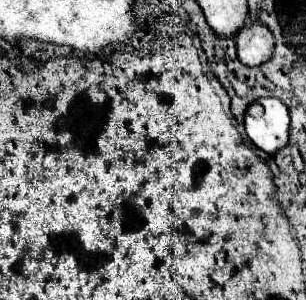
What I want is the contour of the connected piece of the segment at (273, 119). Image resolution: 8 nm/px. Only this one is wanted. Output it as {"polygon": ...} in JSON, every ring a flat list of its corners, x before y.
{"polygon":[[276,98,258,100,264,108,262,118,246,118,246,134,256,148,266,154,276,154,288,144,290,114,288,108]]}

